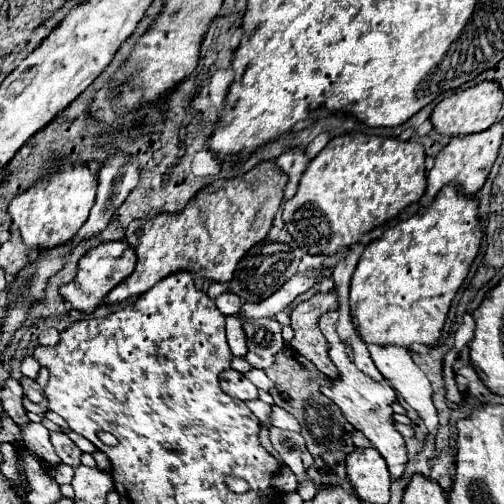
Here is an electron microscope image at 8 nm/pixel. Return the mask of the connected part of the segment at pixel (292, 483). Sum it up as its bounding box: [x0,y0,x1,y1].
[273,468,297,492]

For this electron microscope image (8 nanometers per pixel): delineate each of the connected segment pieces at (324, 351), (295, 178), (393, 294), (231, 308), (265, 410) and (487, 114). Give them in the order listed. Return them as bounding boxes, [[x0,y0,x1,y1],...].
[[291,292,339,380],[275,148,307,200],[351,186,481,346],[215,292,242,316],[247,400,271,426],[431,82,503,136]]

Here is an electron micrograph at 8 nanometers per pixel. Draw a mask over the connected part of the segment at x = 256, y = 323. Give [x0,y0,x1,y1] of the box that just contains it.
[243,318,283,370]

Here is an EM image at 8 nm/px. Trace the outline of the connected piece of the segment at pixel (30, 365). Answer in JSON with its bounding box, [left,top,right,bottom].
[21,356,39,380]

